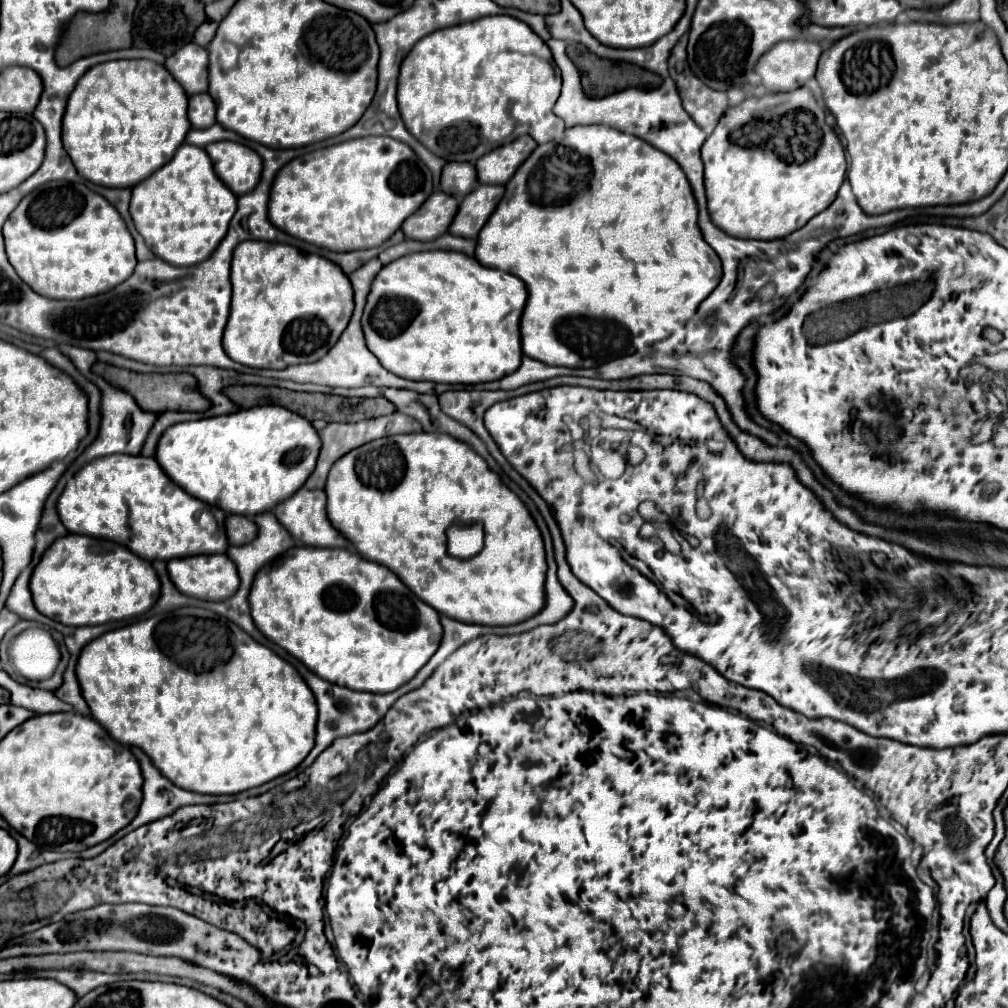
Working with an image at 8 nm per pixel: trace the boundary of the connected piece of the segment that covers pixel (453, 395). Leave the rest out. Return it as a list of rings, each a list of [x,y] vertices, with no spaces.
[[[558,376],[558,378],[550,378],[544,382],[534,382],[528,386],[522,386],[518,390],[508,390],[508,392],[480,392],[480,390],[450,390],[440,394],[440,406],[442,412],[448,414],[450,418],[462,422],[464,426],[468,426],[474,434],[480,436],[480,440],[486,444],[486,448],[490,450],[490,454],[496,460],[502,460],[502,452],[498,450],[496,442],[492,440],[492,436],[488,434],[488,430],[482,426],[482,416],[484,412],[500,402],[500,400],[508,400],[512,396],[518,394],[526,394],[526,392],[534,392],[534,390],[542,390],[542,388],[550,388],[550,386],[562,386],[566,384],[566,376]]]

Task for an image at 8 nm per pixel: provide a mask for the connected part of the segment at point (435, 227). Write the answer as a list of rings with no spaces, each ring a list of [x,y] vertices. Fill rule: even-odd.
[[[438,190],[412,216],[408,216],[400,228],[410,240],[434,240],[448,230],[456,210],[458,200]]]

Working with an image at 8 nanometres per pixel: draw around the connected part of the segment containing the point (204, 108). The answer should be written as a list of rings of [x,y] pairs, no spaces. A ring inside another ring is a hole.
[[[194,94],[190,96],[188,104],[188,120],[192,128],[210,128],[216,124],[216,104],[210,98],[210,94]]]

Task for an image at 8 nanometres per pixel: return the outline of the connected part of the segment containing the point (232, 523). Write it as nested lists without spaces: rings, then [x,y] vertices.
[[[226,516],[224,528],[230,544],[248,544],[256,536],[254,522],[246,516]]]

